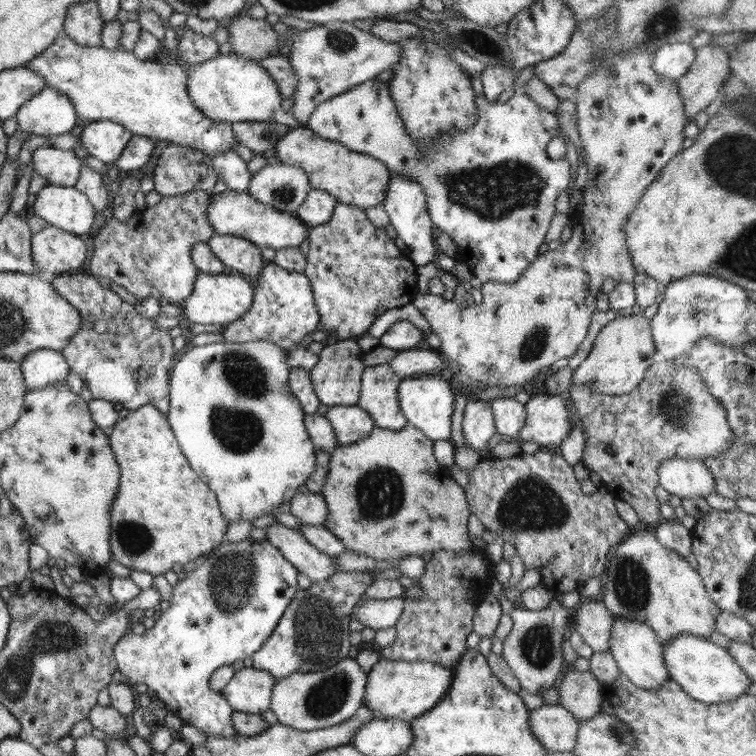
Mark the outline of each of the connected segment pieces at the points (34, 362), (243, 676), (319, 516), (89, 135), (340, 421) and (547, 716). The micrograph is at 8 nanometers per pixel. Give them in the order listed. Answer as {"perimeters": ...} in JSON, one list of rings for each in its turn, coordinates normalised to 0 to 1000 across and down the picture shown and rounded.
{"perimeters":[[[[53,460],[40,466],[26,484],[37,517],[87,504],[93,495],[93,483],[81,464],[74,463]]],[[[333,884],[312,888],[292,914],[311,940],[348,943],[357,937],[360,910],[368,899],[357,889]]],[[[394,651],[381,668],[384,668],[384,677],[402,693],[429,694],[431,685],[435,685],[434,668],[423,653]]],[[[122,160],[104,168],[108,196],[135,214],[153,214],[173,176],[149,160]]],[[[468,537],[434,538],[431,553],[442,565],[447,587],[460,589],[484,579],[495,569],[495,553],[487,544]]],[[[717,931],[701,939],[701,964],[728,995],[759,995],[767,952],[738,931]]]]}

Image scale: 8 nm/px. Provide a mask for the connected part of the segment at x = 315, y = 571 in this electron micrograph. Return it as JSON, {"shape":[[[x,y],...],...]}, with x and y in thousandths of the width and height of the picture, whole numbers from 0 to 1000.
{"shape":[[[368,690],[353,700],[352,714],[414,771],[431,770],[446,759],[446,738],[421,729],[399,705]]]}

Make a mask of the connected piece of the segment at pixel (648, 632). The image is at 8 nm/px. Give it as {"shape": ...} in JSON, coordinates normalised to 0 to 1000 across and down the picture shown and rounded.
{"shape":[[[812,813],[812,831],[807,831],[807,864],[817,878],[821,892],[835,899],[844,910],[862,913],[873,910],[886,890],[881,885],[876,851],[870,849],[865,832],[841,820],[831,820]]]}

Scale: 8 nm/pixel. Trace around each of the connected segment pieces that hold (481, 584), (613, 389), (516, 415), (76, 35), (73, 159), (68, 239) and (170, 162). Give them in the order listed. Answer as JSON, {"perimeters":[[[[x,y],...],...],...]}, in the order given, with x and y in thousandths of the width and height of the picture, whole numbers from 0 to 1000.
{"perimeters":[[[[577,729],[569,743],[563,746],[560,762],[548,765],[548,775],[560,778],[562,788],[556,795],[534,790],[534,811],[522,825],[524,847],[516,854],[505,856],[504,864],[508,872],[534,873],[536,876],[569,874],[582,878],[589,884],[603,881],[606,873],[614,865],[618,841],[626,835],[626,817],[636,790],[648,784],[649,765],[653,765],[653,746],[647,741],[643,730],[610,730],[601,734],[595,730]]],[[[851,413],[836,418],[817,418],[791,440],[778,474],[758,489],[758,508],[767,508],[803,522],[828,522],[852,503],[868,466],[861,440],[861,423]]],[[[667,525],[649,529],[648,538],[653,544],[657,571],[684,582],[685,571],[690,569],[693,558],[696,558],[693,534],[689,534],[677,525]]],[[[103,3],[89,9],[83,37],[85,44],[110,63],[135,62],[138,32],[126,3]]],[[[50,194],[42,202],[44,225],[58,233],[65,245],[98,247],[110,220],[98,200],[74,194]]],[[[65,298],[41,312],[42,343],[57,366],[102,360],[116,339],[112,313]]],[[[225,188],[213,198],[213,204],[200,231],[205,242],[204,251],[212,255],[216,262],[243,258],[255,253],[270,253],[280,259],[283,247],[290,238],[278,206],[272,206],[272,204],[257,198],[257,196]]]]}

